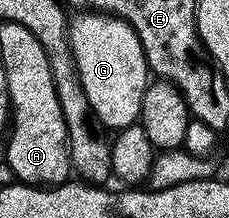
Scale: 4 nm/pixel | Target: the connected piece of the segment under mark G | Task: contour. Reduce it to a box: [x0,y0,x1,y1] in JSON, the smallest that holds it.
[67,17,149,129]

